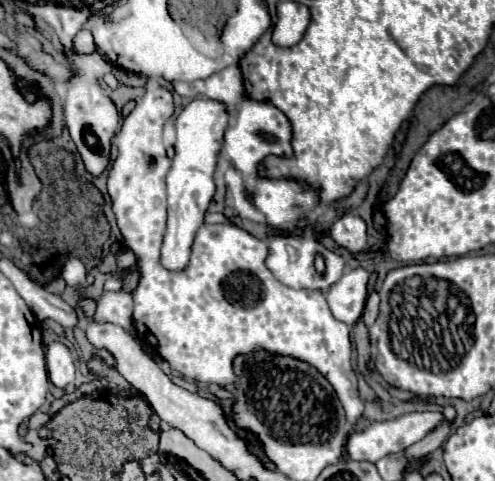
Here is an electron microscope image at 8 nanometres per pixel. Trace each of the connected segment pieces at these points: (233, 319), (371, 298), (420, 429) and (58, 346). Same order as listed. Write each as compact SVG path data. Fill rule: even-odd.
M150 81L150 83L146 85L144 97L136 103L134 111L124 119L122 129L120 129L118 135L114 137L114 143L116 143L116 147L118 147L118 157L116 157L116 161L112 163L112 169L110 169L110 175L108 175L108 193L110 193L110 197L112 197L112 207L114 207L114 213L116 213L116 219L118 219L120 233L124 235L124 243L136 253L136 257L138 257L138 267L140 267L140 275L142 275L142 277L140 277L140 283L138 283L138 287L136 287L136 291L132 293L132 295L134 295L134 327L136 327L136 331L138 331L138 337L140 337L140 339L146 339L148 343L152 343L152 347L156 349L156 353L158 353L162 359L166 359L168 365L170 365L174 371L178 371L182 377L192 379L192 381L196 381L196 383L208 383L208 385L212 385L212 383L216 383L216 385L230 385L230 383L234 383L236 377L234 377L234 371L232 371L232 359L234 359L236 355L240 355L240 353L250 353L250 351L254 351L254 349L268 349L268 351L272 351L272 353L290 355L290 357L296 357L296 359L300 359L300 361L306 361L306 363L314 365L314 367L332 383L332 387L336 389L336 395L338 395L340 403L342 403L344 409L346 409L348 421L354 425L354 423L362 417L362 413L364 413L364 401L360 399L360 393L358 393L358 377L356 377L356 373L354 373L354 369L352 369L352 363L350 363L350 353L352 353L350 331L348 331L348 327L346 327L342 321L338 321L338 319L332 317L332 313L330 313L330 309L328 309L328 303L326 303L326 299L324 299L324 295L322 295L320 291L308 291L308 289L300 289L300 291L298 291L298 289L292 289L292 287L288 287L288 285L276 281L276 277L272 275L272 271L266 267L268 245L266 245L264 241L256 239L254 235L246 233L244 229L240 229L240 227L236 227L236 225L232 225L232 223L222 223L222 225L206 225L206 223L204 223L204 225L198 229L196 241L194 241L194 245L192 245L192 257L190 257L190 263L188 263L186 269L172 273L172 271L166 271L166 269L160 265L160 245L162 245L162 237L164 237L164 231L166 231L166 173L168 173L168 169L170 169L170 159L168 159L168 155L166 155L166 147L164 147L164 143L162 143L162 127L164 127L164 123L166 123L172 115L174 115L174 97L172 97L172 91L166 89L166 87L162 87L162 85L156 83L156 81Z
M372 291L370 295L368 295L368 299L366 299L366 307L364 307L364 323L366 325L372 325L374 323L374 319L378 317L378 303L380 303L380 297L378 297L378 293L376 291Z
M440 411L408 413L408 415L402 415L402 417L392 419L392 421L374 421L366 431L352 433L348 437L348 443L346 443L348 457L354 459L354 461L372 461L372 463L376 463L378 459L382 459L382 457L386 457L390 453L400 453L406 447L418 443L420 439L426 437L426 433L430 433L442 421L444 421L444 415Z
M50 343L46 349L46 367L48 377L56 387L66 387L74 381L74 357L72 351L62 343Z

